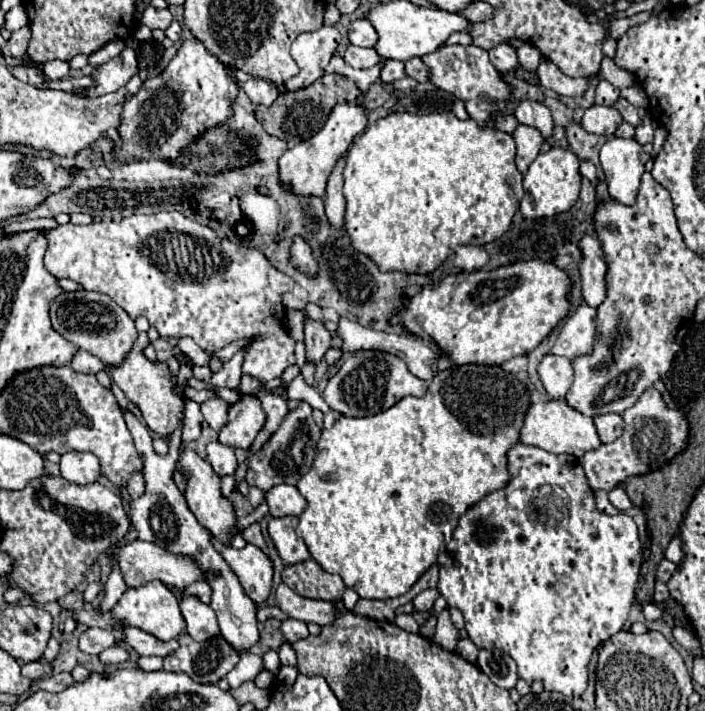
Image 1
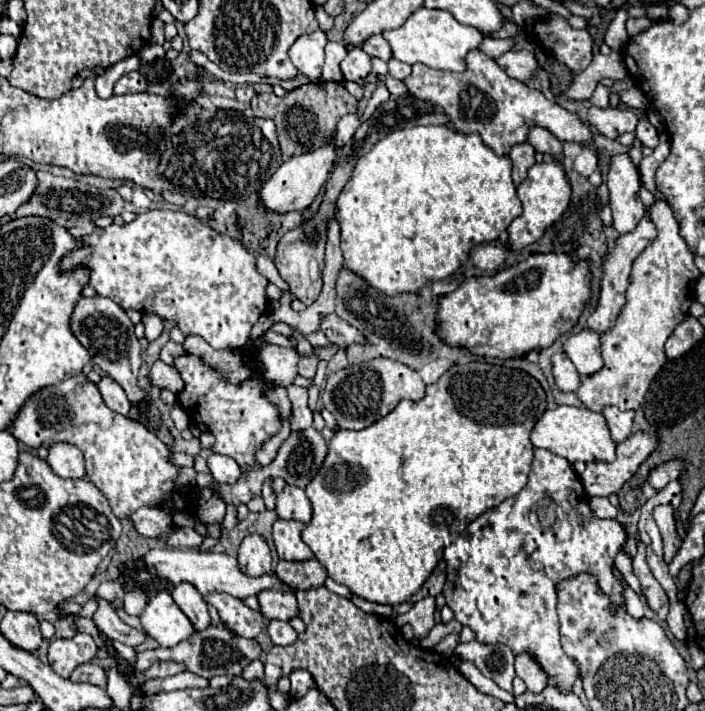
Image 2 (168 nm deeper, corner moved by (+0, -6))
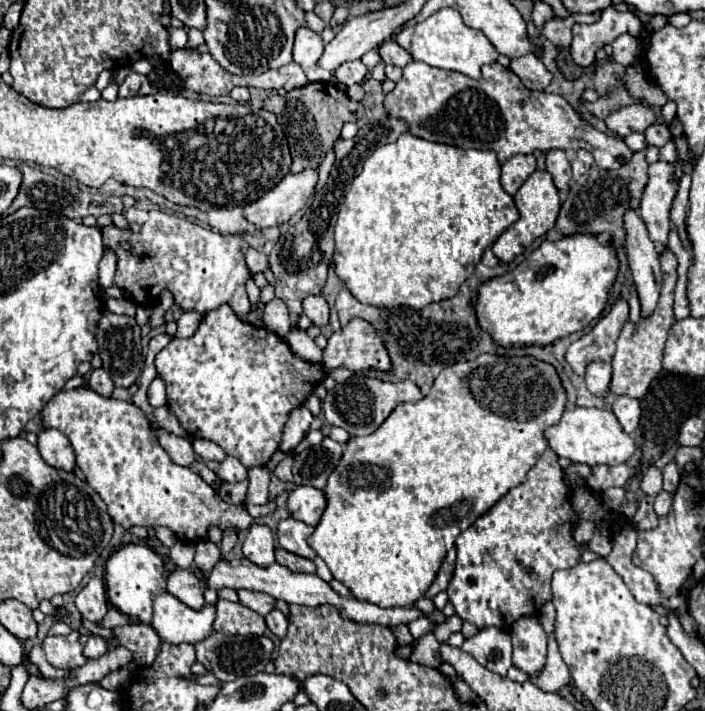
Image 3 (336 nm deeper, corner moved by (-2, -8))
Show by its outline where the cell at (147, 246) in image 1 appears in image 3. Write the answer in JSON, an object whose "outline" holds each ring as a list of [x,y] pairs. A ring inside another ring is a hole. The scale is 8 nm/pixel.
{"outline":[[[150,210],[148,216],[138,232],[122,230],[114,224],[100,228],[104,246],[118,256],[114,286],[124,290],[128,298],[132,294],[138,304],[156,304],[162,290],[170,290],[184,312],[194,310],[200,316],[228,304],[242,322],[248,322],[250,300],[246,282],[252,276],[246,266],[248,242],[242,236],[212,232],[160,210]]]}

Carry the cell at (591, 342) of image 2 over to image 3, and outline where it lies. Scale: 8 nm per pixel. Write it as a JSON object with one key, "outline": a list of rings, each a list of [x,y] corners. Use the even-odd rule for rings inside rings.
{"outline":[[[590,362],[586,368],[586,386],[592,394],[596,396],[604,396],[608,392],[608,384],[610,384],[610,376],[612,376],[612,368],[610,362]]]}

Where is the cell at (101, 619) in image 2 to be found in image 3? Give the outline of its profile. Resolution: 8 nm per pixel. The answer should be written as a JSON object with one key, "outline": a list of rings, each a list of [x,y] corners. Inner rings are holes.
{"outline":[[[92,578],[86,588],[82,588],[76,596],[76,606],[80,614],[90,622],[104,620],[108,612],[108,596],[104,582],[100,578]]]}

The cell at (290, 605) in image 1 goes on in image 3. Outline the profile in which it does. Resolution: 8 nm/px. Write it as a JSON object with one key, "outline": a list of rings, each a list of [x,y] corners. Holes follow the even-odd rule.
{"outline":[[[238,590],[240,596],[240,604],[248,606],[250,610],[266,616],[270,610],[276,608],[276,598],[264,592],[250,592],[250,590]]]}

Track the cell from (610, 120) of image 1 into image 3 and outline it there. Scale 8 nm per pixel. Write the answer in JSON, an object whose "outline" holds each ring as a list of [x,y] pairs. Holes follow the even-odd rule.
{"outline":[[[630,104],[630,106],[624,106],[624,108],[608,114],[604,118],[604,122],[606,122],[610,132],[624,138],[632,132],[644,132],[650,124],[656,122],[656,114],[650,106]]]}

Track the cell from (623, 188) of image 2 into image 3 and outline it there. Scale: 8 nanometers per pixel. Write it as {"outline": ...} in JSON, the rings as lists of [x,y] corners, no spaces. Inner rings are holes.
{"outline":[[[628,208],[622,216],[626,230],[626,252],[632,270],[632,278],[638,290],[638,298],[642,304],[642,316],[652,314],[662,286],[662,272],[658,262],[658,252],[654,242],[650,242],[648,230],[634,208]]]}

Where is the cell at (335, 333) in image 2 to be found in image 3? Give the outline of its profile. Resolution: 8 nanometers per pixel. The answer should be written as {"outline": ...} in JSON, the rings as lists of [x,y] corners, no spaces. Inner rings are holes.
{"outline":[[[308,296],[304,302],[304,314],[316,324],[316,326],[326,326],[330,318],[330,308],[322,296]]]}

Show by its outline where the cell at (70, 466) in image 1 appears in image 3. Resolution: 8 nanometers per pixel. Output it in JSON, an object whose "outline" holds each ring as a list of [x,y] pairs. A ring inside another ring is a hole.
{"outline":[[[48,428],[38,432],[38,452],[46,464],[58,470],[72,472],[76,468],[76,458],[70,440],[60,430]]]}

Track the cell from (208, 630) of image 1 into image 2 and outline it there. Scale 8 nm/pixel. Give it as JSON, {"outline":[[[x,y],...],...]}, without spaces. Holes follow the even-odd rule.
{"outline":[[[180,582],[172,588],[170,596],[174,598],[174,602],[178,604],[178,608],[190,618],[190,622],[194,624],[196,630],[204,630],[210,624],[210,616],[208,616],[208,608],[206,608],[206,600],[202,598],[202,594],[188,582]]]}

